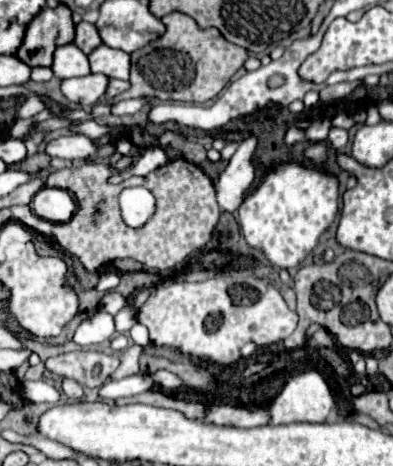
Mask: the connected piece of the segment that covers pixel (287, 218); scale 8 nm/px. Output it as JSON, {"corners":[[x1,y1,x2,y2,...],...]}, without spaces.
{"corners":[[280,162,274,164,264,180,258,184,258,188,254,192,250,192,244,202,238,208,238,224,240,230,246,238,246,242,260,250,274,266,278,268,300,268,302,262,306,260,306,256,318,246,320,236,328,230,328,226,334,222,336,214,338,214,338,178,330,172,318,170,318,168,308,168,304,164,298,162]]}

